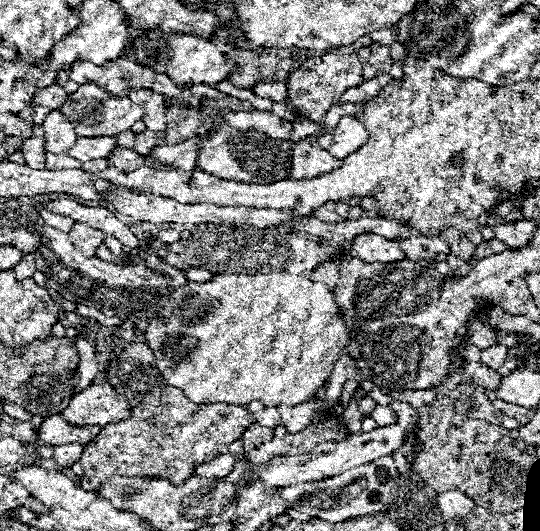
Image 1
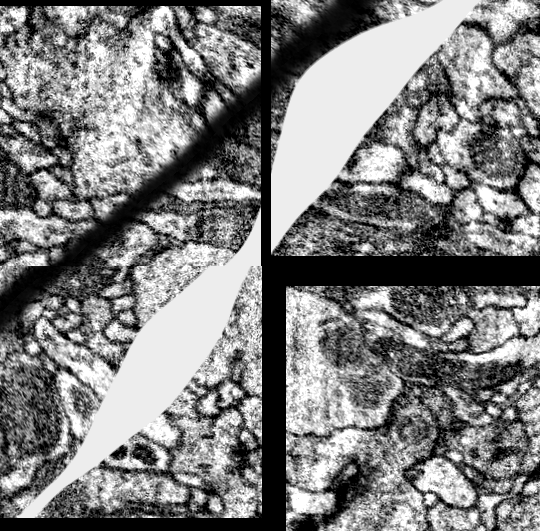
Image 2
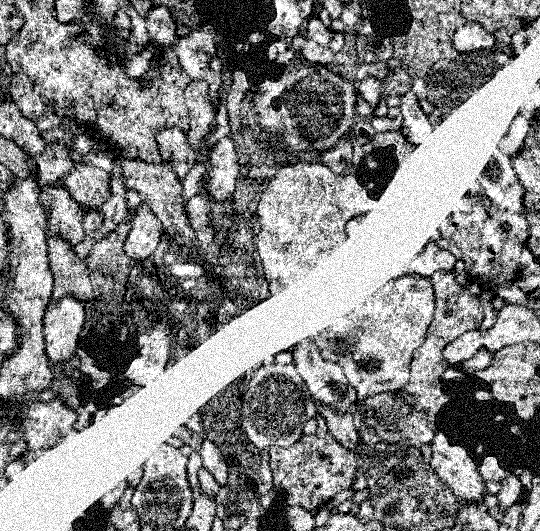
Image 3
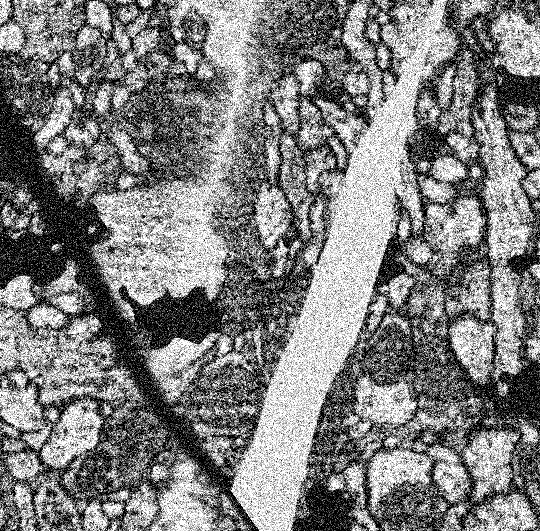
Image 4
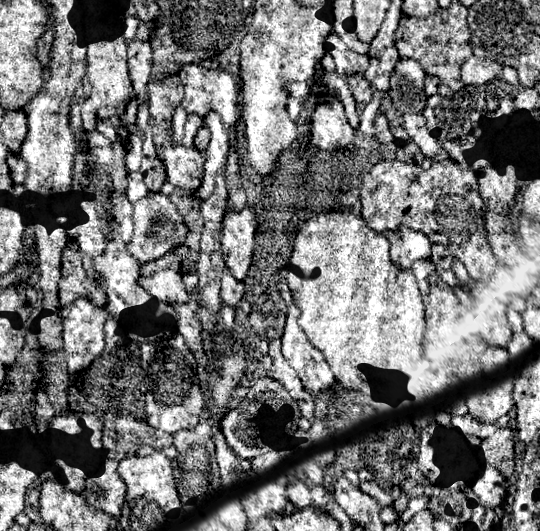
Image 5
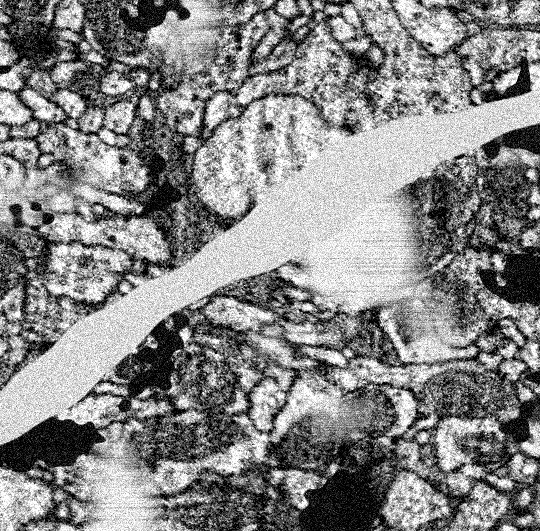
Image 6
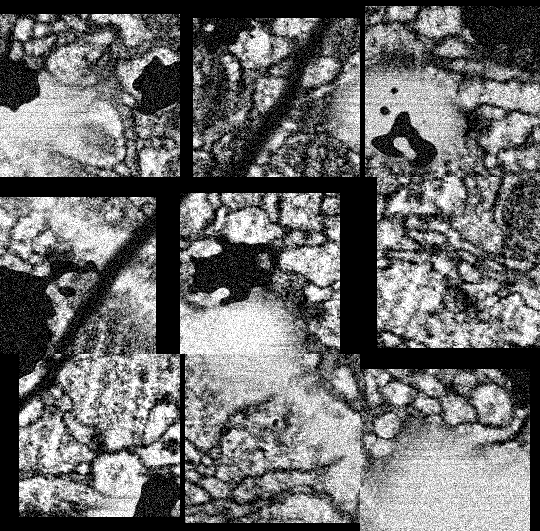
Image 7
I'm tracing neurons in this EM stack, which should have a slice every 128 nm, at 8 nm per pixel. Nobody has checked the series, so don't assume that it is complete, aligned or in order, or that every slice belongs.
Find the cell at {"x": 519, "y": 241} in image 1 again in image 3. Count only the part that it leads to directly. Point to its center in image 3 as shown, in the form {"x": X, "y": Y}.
{"x": 194, "y": 53}

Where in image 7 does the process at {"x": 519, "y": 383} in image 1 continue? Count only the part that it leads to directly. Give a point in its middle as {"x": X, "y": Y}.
{"x": 494, "y": 407}

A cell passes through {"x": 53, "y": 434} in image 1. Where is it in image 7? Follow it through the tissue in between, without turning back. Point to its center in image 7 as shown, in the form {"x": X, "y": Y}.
{"x": 120, "y": 475}

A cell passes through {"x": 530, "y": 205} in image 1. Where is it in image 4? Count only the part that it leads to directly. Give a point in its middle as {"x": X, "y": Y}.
{"x": 355, "y": 135}

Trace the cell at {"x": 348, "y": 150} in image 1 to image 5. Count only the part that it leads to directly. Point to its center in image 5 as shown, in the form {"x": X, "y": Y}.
{"x": 98, "y": 214}

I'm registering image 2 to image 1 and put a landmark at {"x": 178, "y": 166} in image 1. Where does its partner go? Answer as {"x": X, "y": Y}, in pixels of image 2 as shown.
{"x": 390, "y": 187}

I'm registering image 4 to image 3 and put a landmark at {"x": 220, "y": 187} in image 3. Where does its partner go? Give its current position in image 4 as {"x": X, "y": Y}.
{"x": 269, "y": 219}

